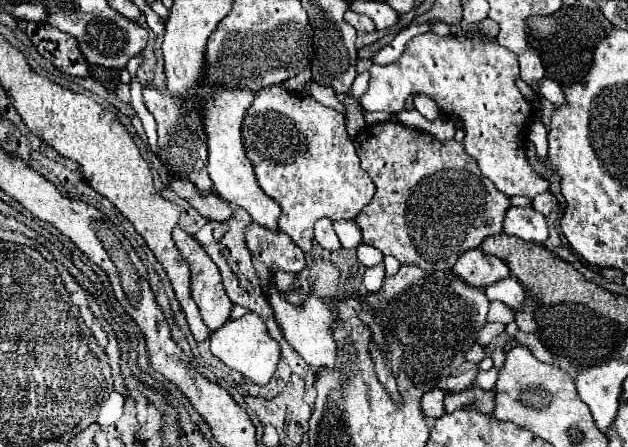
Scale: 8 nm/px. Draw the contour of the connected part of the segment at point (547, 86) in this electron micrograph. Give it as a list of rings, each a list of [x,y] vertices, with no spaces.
[[[542,79],[542,83],[540,83],[540,95],[544,99],[548,99],[552,105],[558,105],[558,107],[566,103],[560,85],[558,83],[552,83],[550,79]]]

